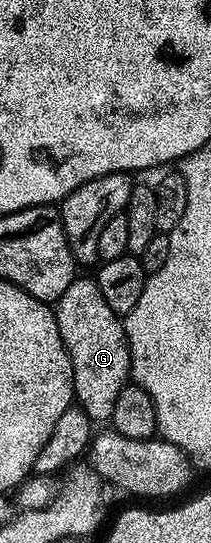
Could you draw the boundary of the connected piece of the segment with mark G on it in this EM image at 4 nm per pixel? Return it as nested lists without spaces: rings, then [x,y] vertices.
[[[75,278],[75,281],[55,302],[57,329],[72,361],[73,391],[77,406],[91,422],[107,422],[120,389],[130,379],[130,344],[121,316],[109,309],[93,279]]]

